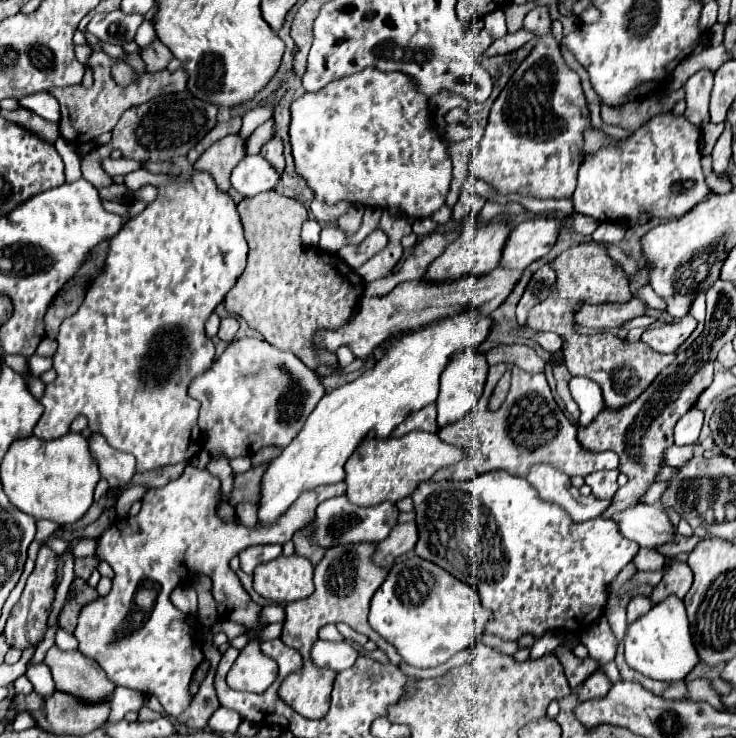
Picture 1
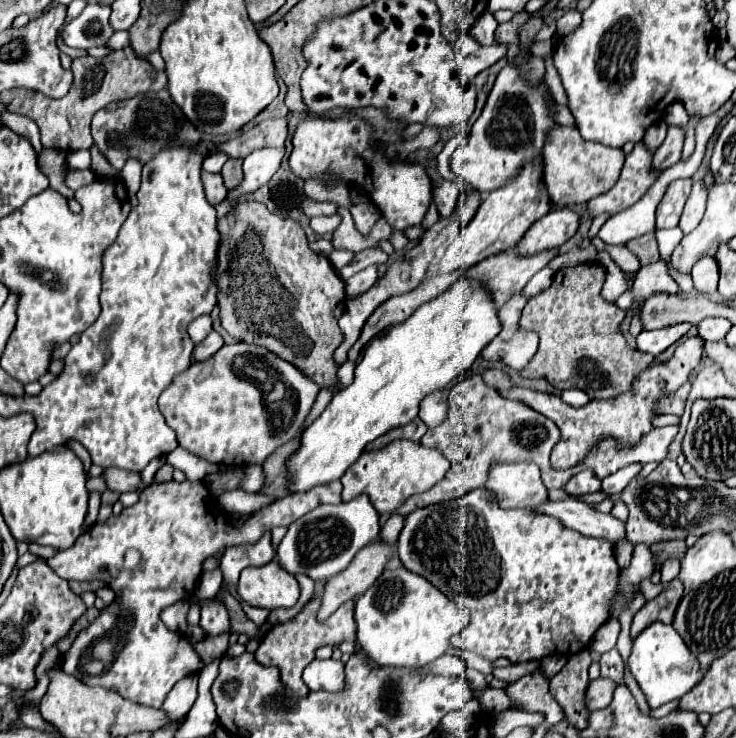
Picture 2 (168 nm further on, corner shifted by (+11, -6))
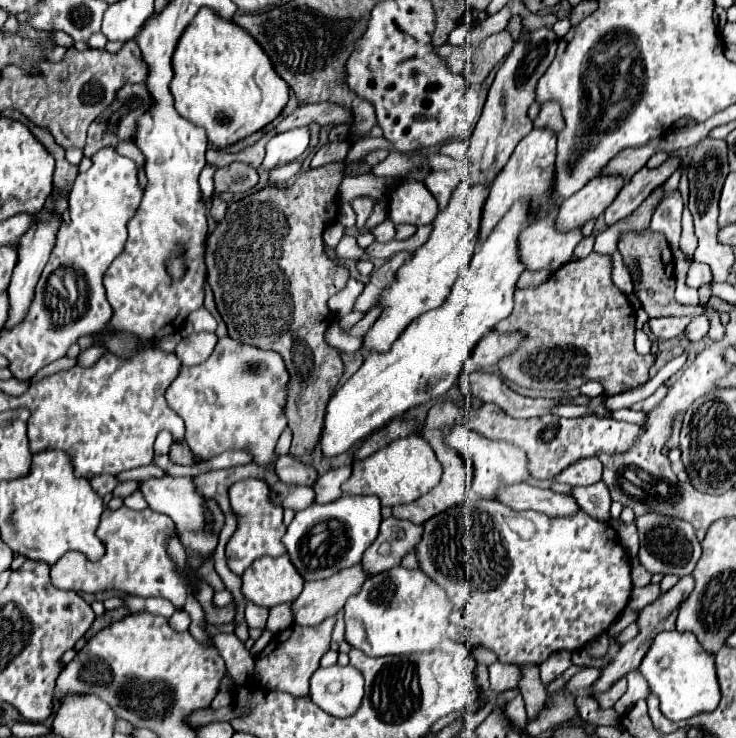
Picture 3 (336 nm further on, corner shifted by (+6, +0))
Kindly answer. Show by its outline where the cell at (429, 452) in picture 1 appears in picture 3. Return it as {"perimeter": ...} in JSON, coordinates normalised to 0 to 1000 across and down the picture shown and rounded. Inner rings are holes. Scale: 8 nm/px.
{"perimeter":[[[553,591],[542,593],[534,602],[512,610],[507,618],[488,623],[480,629],[477,648],[466,656],[466,667],[471,672],[499,672],[507,669],[518,678],[518,686],[542,686],[567,678],[569,672],[580,669],[586,661],[594,659],[599,650],[599,629],[583,599],[572,591]]]}

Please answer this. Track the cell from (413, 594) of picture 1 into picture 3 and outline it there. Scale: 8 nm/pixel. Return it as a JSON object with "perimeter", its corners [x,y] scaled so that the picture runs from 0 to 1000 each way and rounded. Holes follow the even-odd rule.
{"perimeter":[[[534,770],[504,780],[490,802],[469,818],[469,870],[499,889],[529,889],[556,883],[586,883],[599,870],[599,854],[613,829],[610,810],[572,772]]]}

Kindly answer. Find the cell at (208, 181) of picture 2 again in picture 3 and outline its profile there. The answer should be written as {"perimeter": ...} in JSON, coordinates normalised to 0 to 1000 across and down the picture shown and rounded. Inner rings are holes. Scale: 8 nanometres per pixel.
{"perimeter":[[[295,268],[287,271],[287,285],[284,285],[284,290],[289,293],[292,301],[300,301],[300,298],[303,298],[306,285],[308,285],[308,276],[306,276],[303,271],[295,271]]]}

